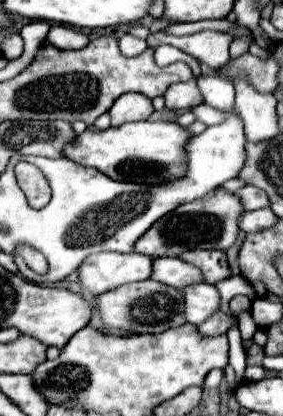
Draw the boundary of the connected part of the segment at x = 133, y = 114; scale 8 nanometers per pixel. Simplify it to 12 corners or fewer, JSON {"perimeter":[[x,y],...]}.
{"perimeter":[[124,93],[110,109],[114,127],[144,121],[154,105],[142,93]]}

